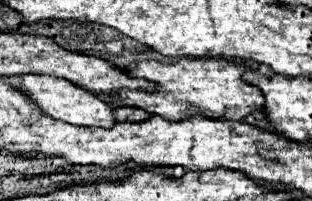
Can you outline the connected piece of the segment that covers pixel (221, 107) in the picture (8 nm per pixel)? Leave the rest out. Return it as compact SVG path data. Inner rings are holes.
M181 58L177 62L165 64L157 60L143 60L125 72L135 78L145 78L155 82L155 90L127 90L111 94L111 102L117 106L135 106L149 114L163 116L167 120L181 120L189 114L203 112L203 116L215 120L241 120L249 112L263 108L263 94L259 88L243 82L245 66L237 66L223 58Z

